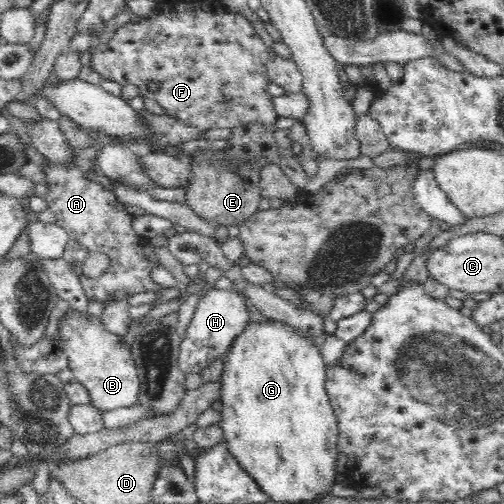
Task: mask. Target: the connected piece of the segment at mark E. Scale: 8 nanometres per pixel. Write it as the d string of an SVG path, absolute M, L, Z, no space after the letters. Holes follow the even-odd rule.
M248 123L245 125L237 126L231 130L230 148L226 149L197 149L193 153L193 159L190 162L191 175L189 185L187 186L185 203L190 205L192 211L198 214L198 216L208 222L212 222L214 225L224 226L239 226L245 220L248 220L256 211L258 211L258 205L262 198L262 187L260 186L260 172L264 166L270 163L278 164L279 154L281 150L279 144L274 138L274 131L276 125L265 125L262 123ZM224 158L231 158L235 164L239 164L235 169L228 171L226 167L222 167L222 160Z

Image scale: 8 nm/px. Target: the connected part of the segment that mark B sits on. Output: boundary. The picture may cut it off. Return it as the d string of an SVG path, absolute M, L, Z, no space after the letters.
M70 309L60 318L59 335L60 347L66 353L69 368L74 373L73 381L82 384L88 395L90 395L91 405L98 410L116 410L134 406L138 403L140 396L140 379L138 379L138 369L132 358L131 347L122 345L122 336L108 332L102 325L102 319L90 316L88 312L80 313Z

